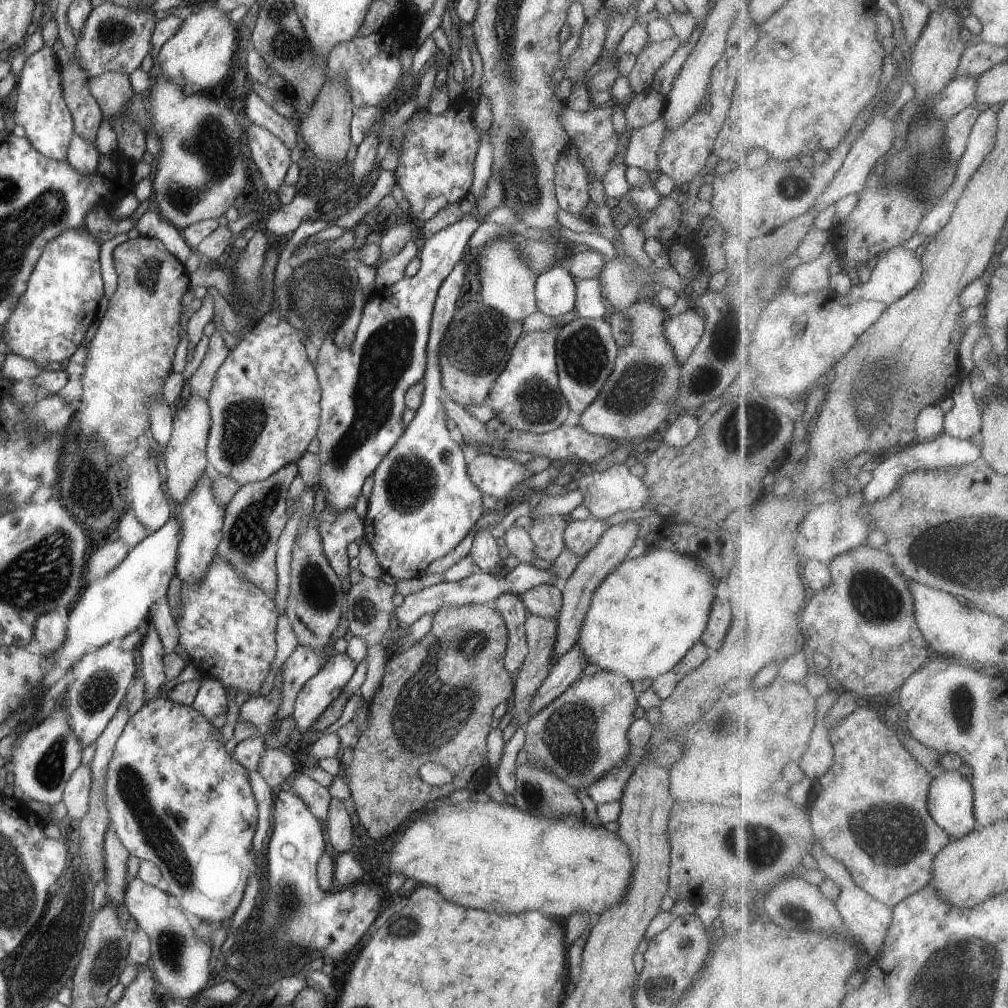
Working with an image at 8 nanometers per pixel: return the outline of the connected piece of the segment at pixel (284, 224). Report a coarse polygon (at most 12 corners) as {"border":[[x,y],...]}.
{"border":[[295,194],[290,204],[268,214],[264,231],[294,233],[312,218],[318,202]]}

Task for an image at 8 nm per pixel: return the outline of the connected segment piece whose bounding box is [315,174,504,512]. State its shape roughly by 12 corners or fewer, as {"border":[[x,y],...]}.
{"border":[[484,216],[424,242],[418,273],[366,300],[355,338],[323,337],[316,487],[356,506],[402,436],[438,290]]}

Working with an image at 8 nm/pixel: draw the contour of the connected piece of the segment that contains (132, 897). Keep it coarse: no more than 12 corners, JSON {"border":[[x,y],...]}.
{"border":[[137,876],[122,905],[149,936],[160,994],[184,1000],[213,978],[211,944],[170,894]]}

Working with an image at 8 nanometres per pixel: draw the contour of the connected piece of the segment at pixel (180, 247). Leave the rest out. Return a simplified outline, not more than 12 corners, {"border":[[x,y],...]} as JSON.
{"border":[[147,210],[135,227],[183,265],[194,253],[180,230]]}

